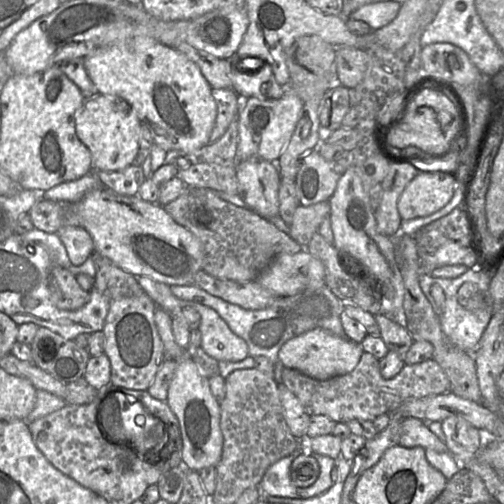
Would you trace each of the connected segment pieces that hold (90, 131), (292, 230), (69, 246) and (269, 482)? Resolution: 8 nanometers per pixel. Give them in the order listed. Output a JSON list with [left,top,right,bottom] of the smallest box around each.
[[75,95,142,171],[289,200,330,247],[57,225,95,266],[258,447,303,498]]

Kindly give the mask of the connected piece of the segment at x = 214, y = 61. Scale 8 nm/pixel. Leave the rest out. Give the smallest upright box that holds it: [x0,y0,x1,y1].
[171,42,233,88]

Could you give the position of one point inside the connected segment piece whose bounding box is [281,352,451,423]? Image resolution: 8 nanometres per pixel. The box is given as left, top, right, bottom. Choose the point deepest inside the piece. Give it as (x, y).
(363, 393)

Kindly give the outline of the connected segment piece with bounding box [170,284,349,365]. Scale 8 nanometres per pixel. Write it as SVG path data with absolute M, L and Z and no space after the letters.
M326 284L317 288L306 288L292 296L278 298L273 304L261 310L243 309L195 285L172 285L170 289L173 295L181 300L198 302L214 309L231 331L246 342L250 356L265 356L274 365L279 361L278 353L285 342L315 328L323 328L339 337L349 339L340 319L344 303Z

